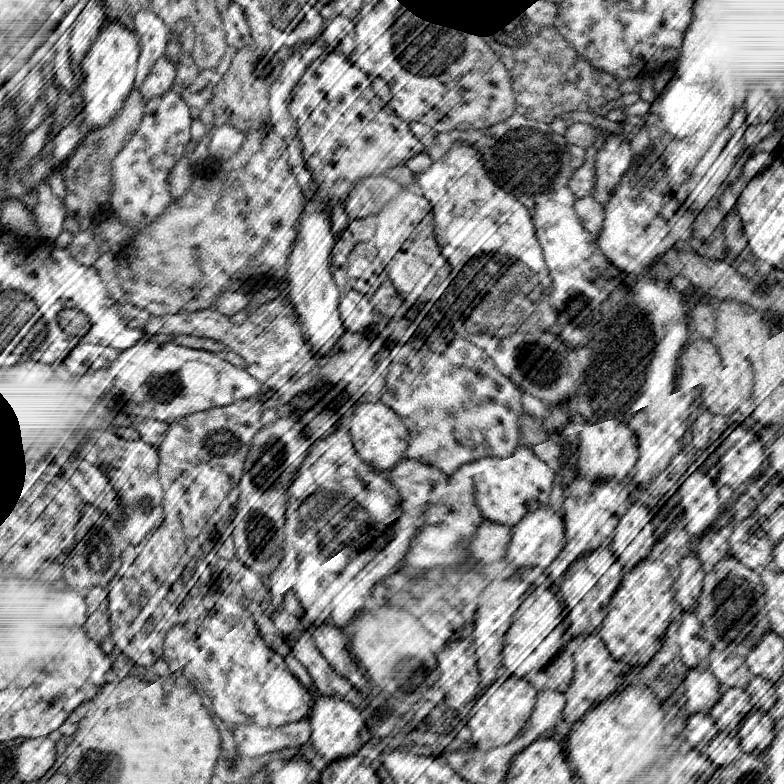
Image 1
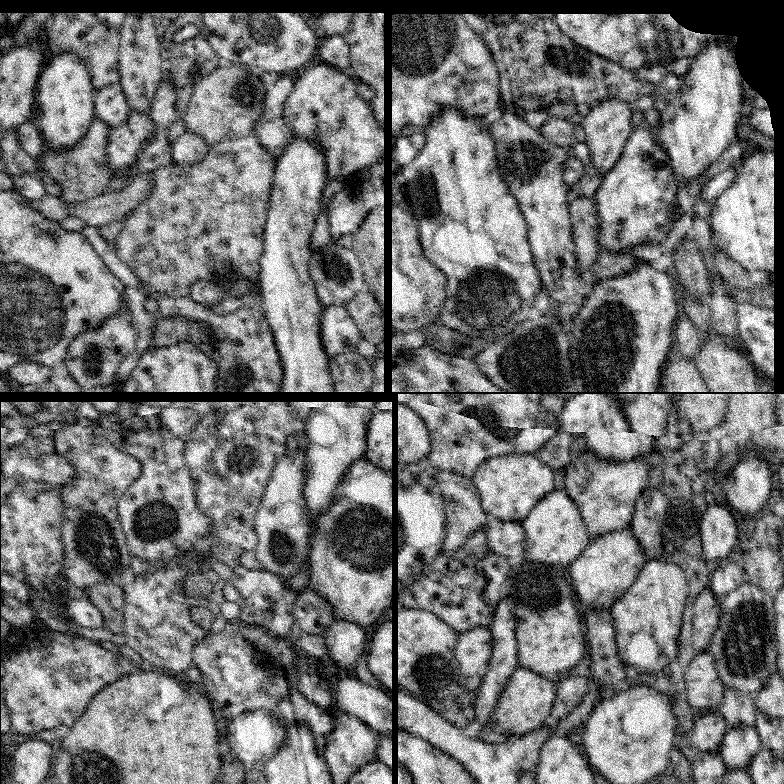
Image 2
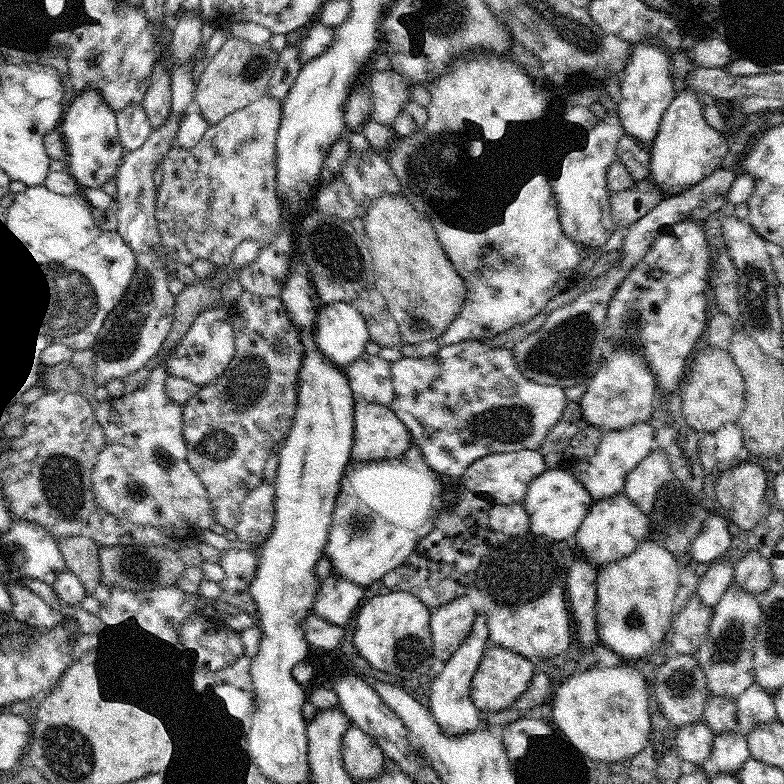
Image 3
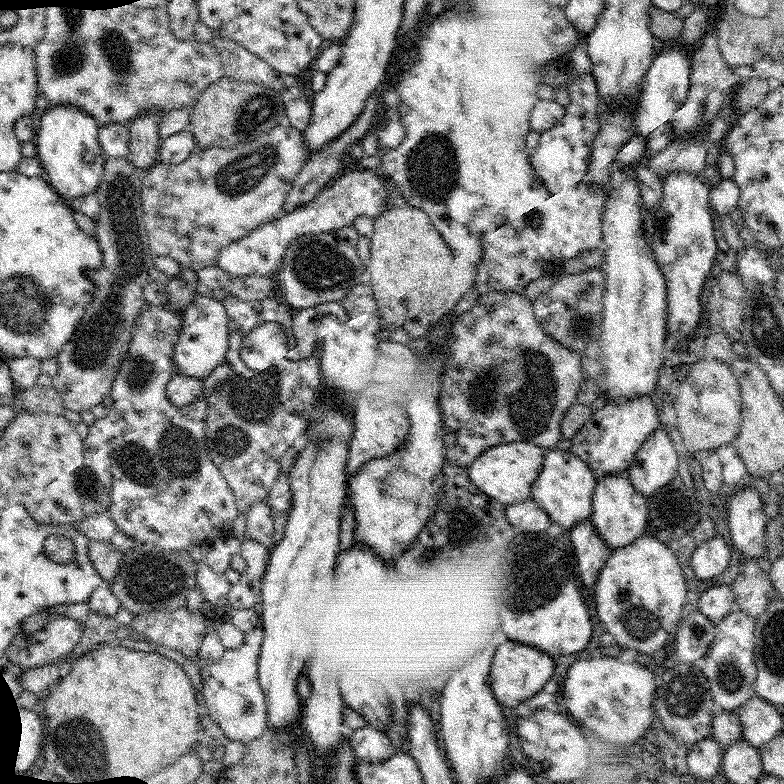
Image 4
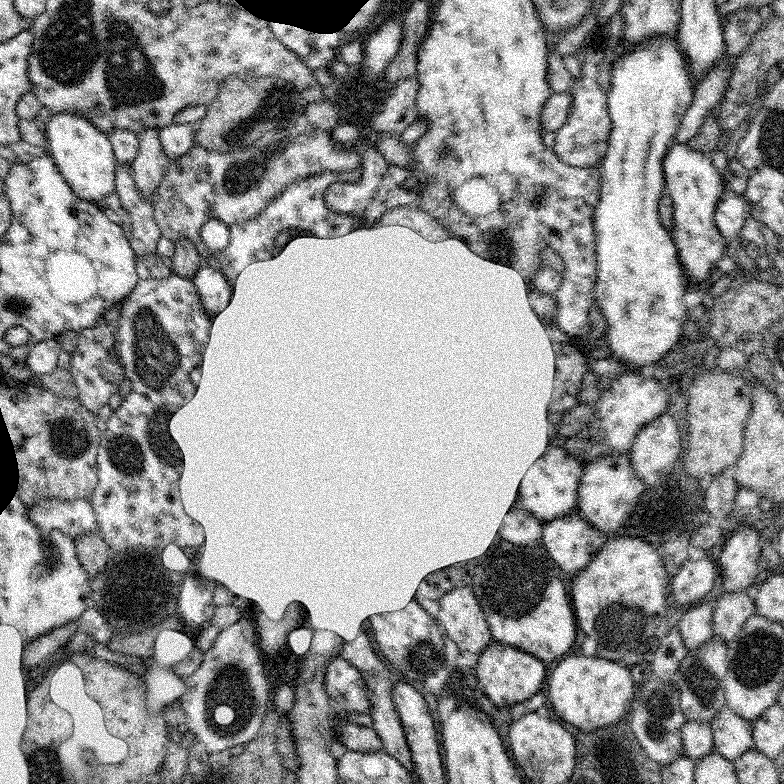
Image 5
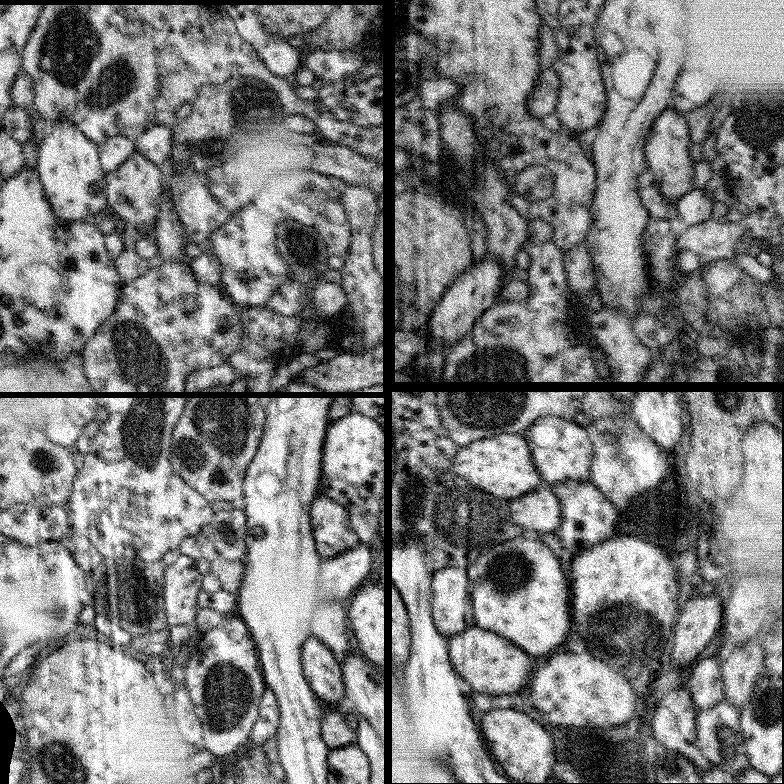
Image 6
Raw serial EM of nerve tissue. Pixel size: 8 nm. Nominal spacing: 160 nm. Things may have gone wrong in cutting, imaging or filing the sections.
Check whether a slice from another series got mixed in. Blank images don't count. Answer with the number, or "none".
none

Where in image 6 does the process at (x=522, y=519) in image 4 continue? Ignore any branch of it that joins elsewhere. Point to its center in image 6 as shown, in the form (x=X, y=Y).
(x=541, y=511)

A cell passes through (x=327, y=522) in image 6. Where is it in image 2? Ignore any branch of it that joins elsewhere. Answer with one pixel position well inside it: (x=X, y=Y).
(x=344, y=642)

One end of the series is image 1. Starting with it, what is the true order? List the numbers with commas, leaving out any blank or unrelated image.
1, 2, 3, 4, 5, 6

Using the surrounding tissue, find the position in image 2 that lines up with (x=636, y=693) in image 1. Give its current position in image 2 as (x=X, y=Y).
(x=651, y=709)

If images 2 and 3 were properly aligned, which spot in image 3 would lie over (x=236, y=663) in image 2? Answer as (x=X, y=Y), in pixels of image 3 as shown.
(x=221, y=639)

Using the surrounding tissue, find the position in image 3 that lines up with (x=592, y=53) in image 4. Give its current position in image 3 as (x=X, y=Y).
(x=620, y=50)

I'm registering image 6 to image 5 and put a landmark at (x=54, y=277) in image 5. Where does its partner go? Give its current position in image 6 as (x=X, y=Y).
(x=23, y=293)

